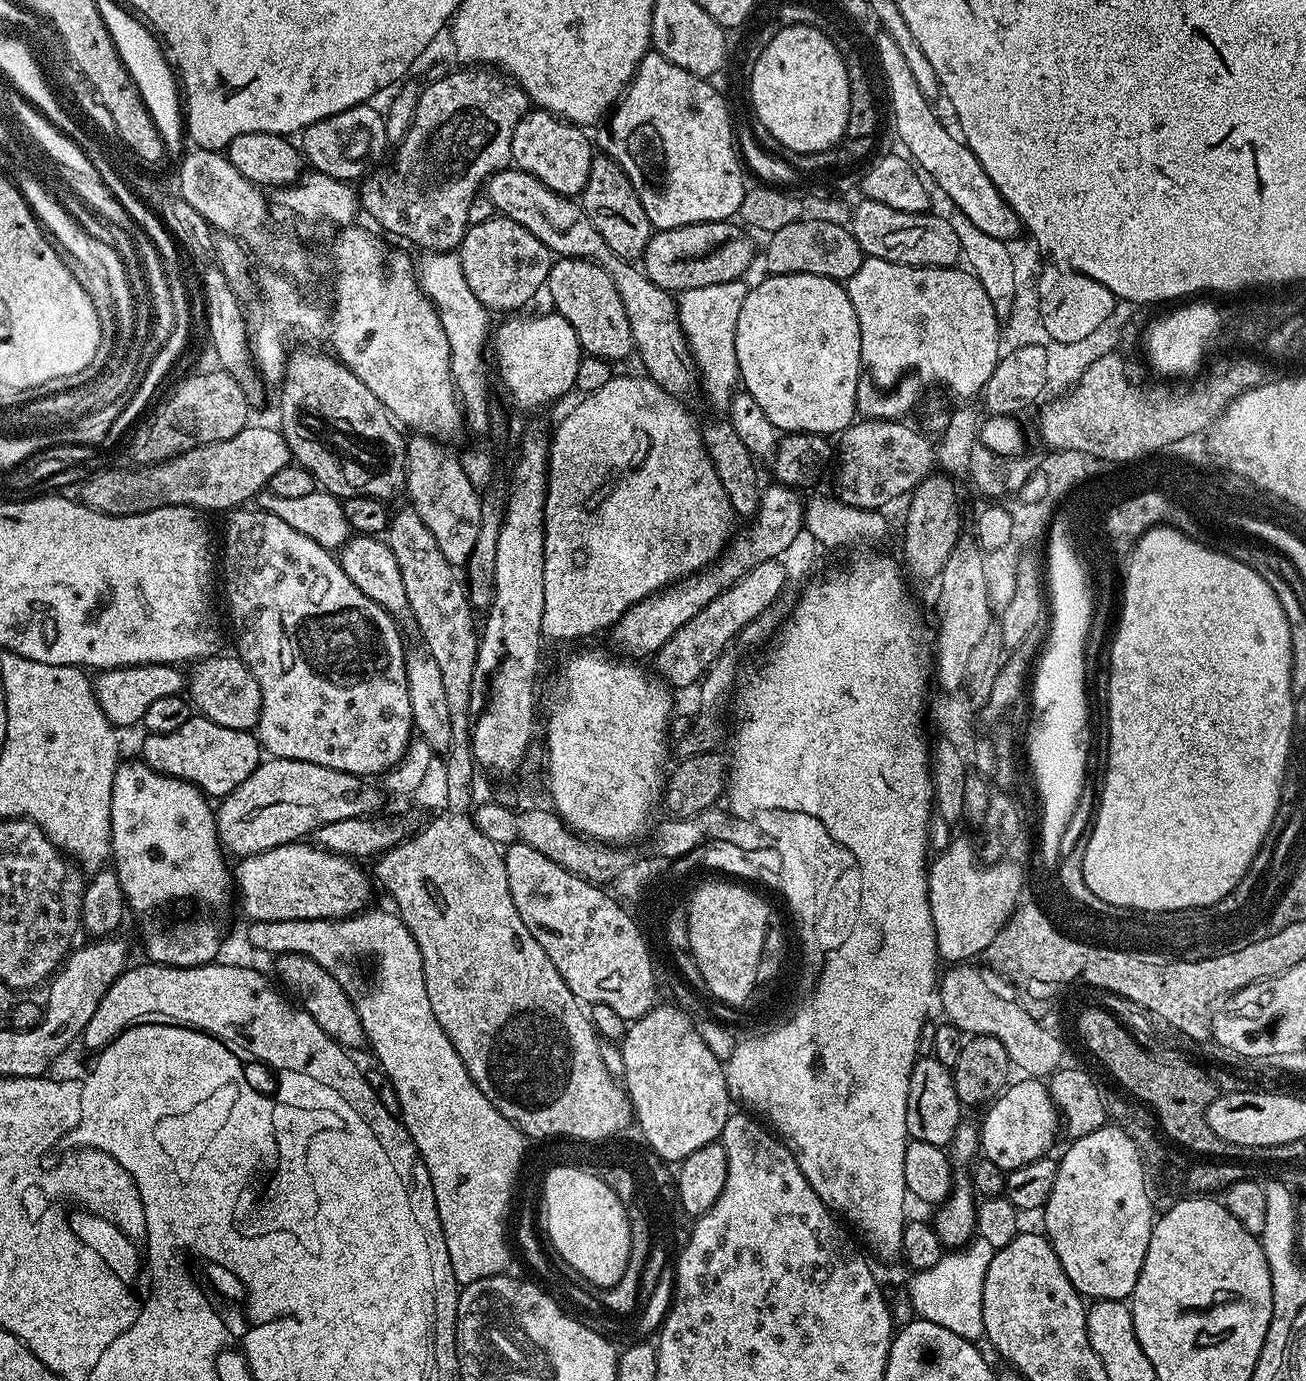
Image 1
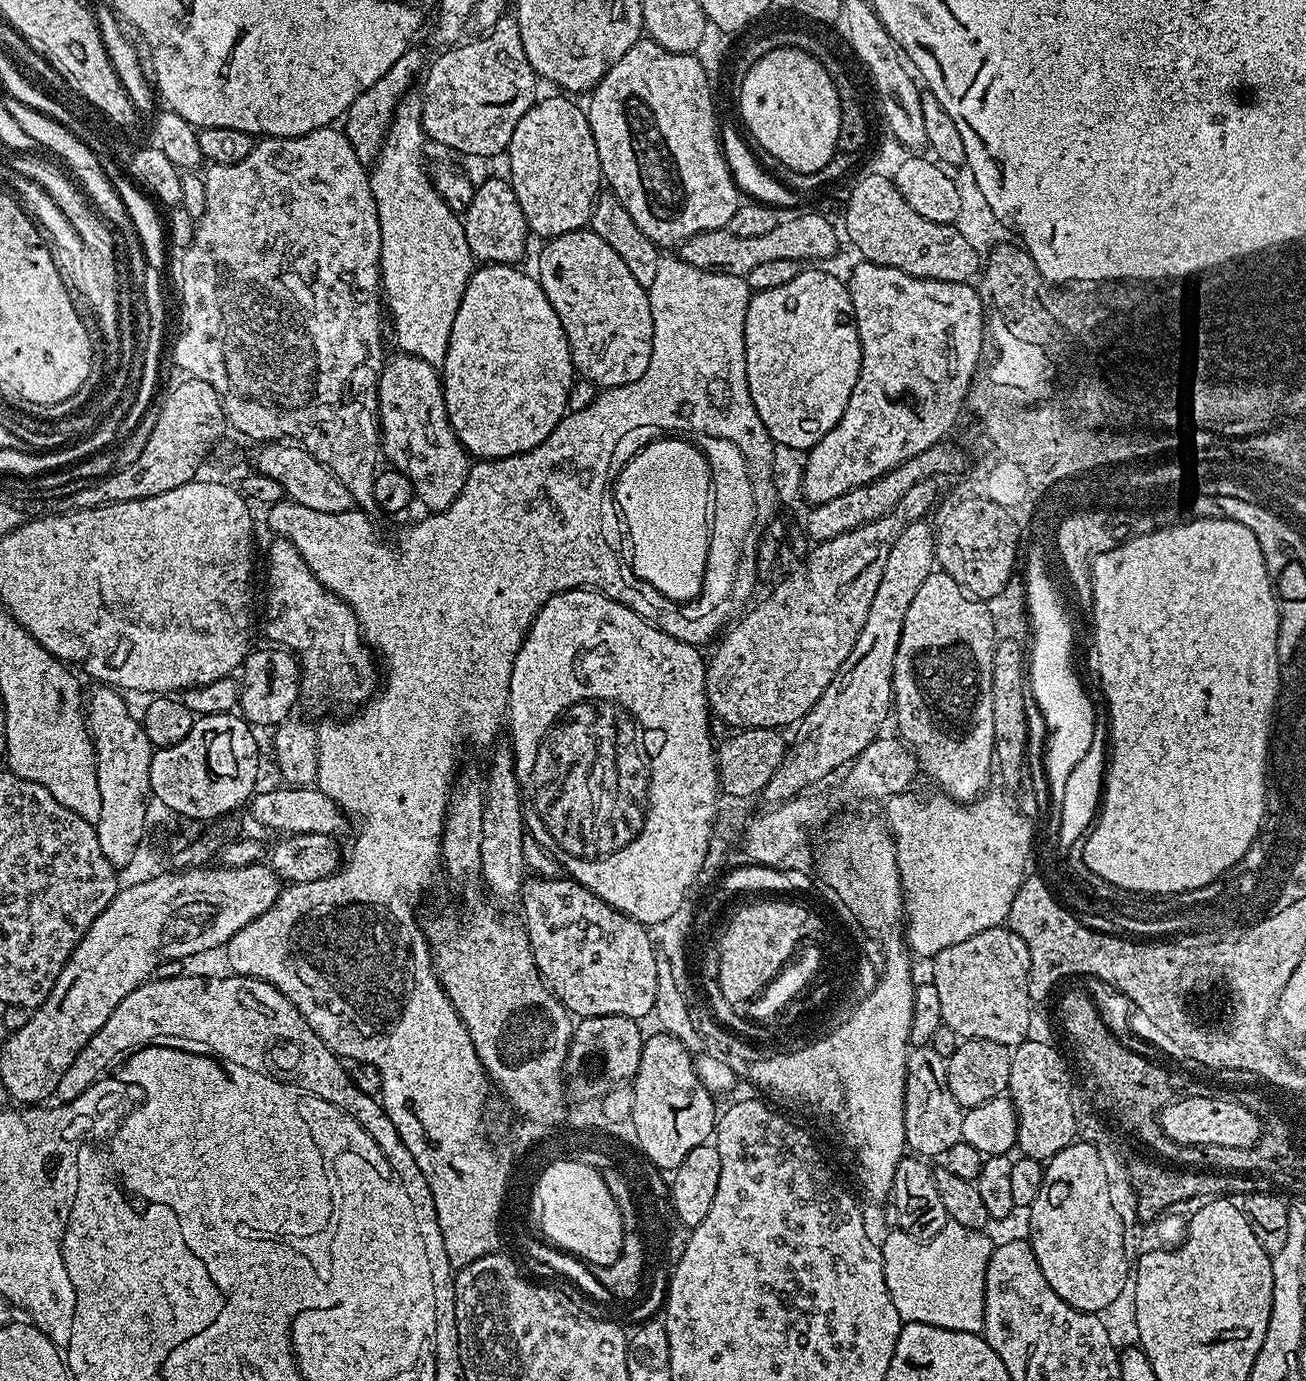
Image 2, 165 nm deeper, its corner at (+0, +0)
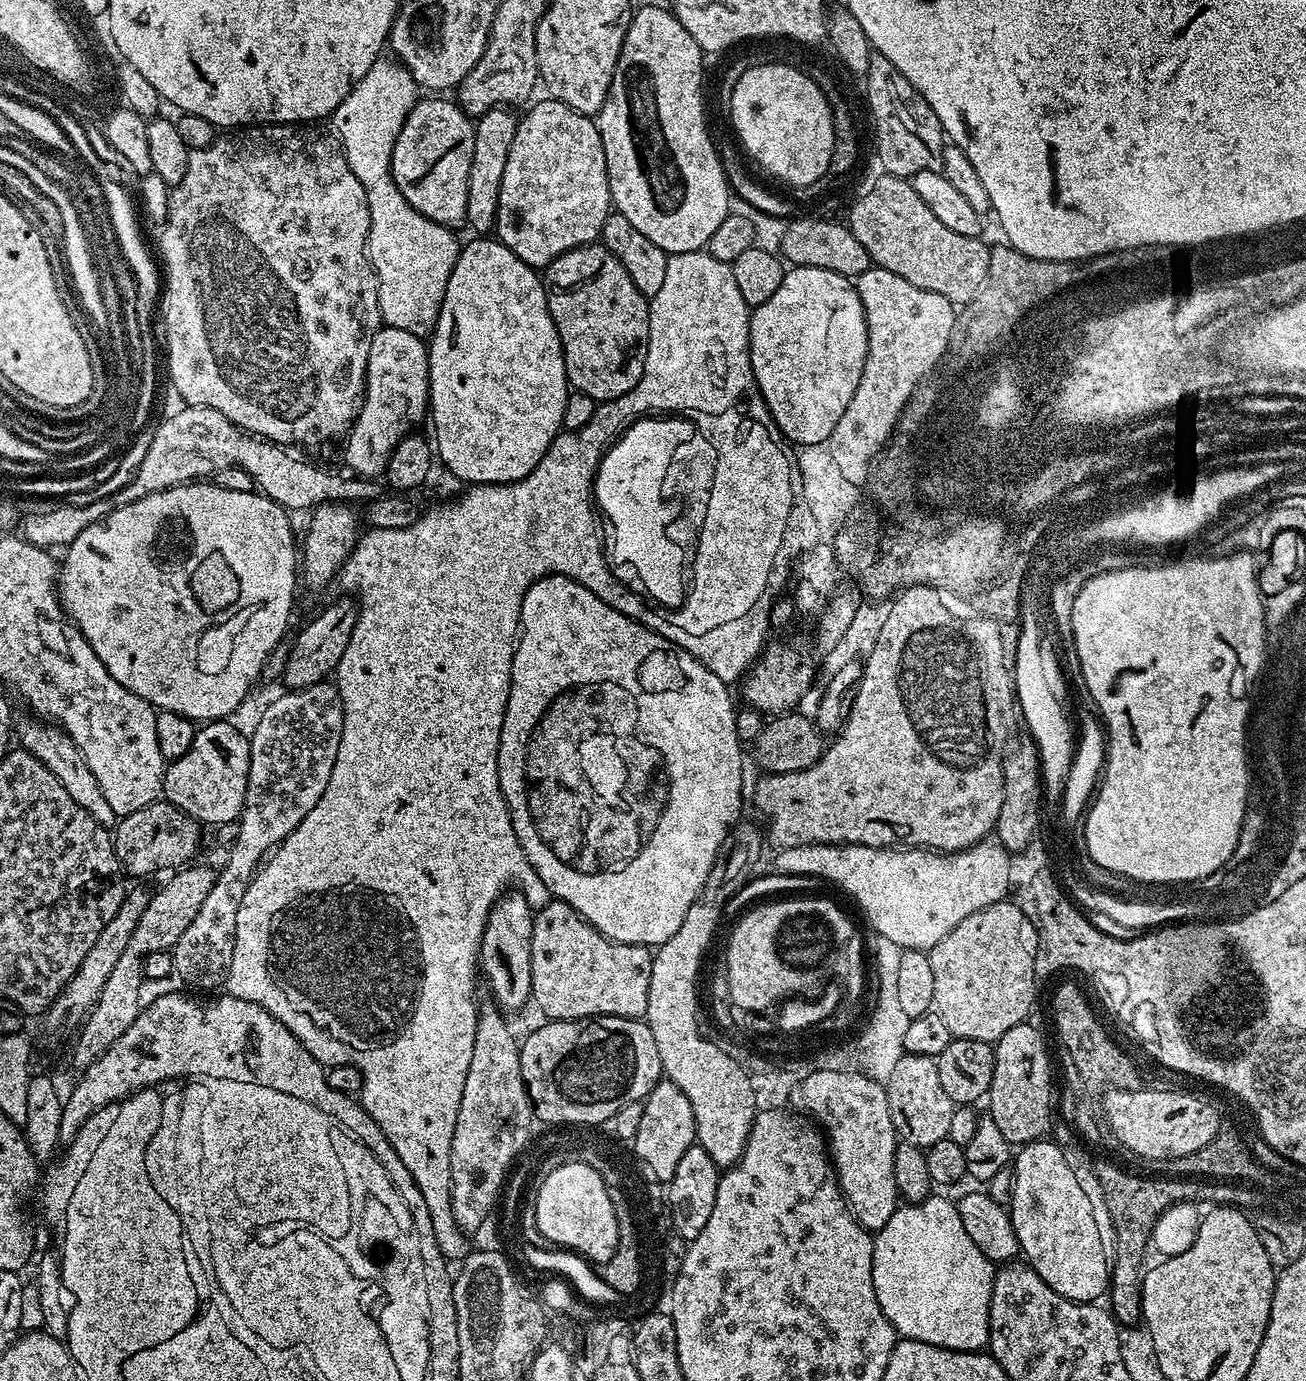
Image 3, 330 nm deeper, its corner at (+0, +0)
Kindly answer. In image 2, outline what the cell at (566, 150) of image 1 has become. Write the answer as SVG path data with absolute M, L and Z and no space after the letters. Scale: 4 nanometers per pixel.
M564 94L556 95L560 96L537 99L532 108L522 114L522 122L514 126L514 138L510 138L506 153L509 172L507 175L518 198L518 206L522 206L529 233L533 237L551 238L585 227L591 221L592 208L596 205L596 197L602 188L598 146L594 146L594 134L590 130L588 113L581 105L579 108L572 101L575 99Z

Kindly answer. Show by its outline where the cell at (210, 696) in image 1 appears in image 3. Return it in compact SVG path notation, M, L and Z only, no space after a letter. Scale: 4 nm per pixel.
M355 599L336 600L329 608L324 609L313 618L293 639L293 653L286 663L283 683L289 689L300 689L327 681L335 673L346 646L350 646L350 634L354 634L358 604Z

